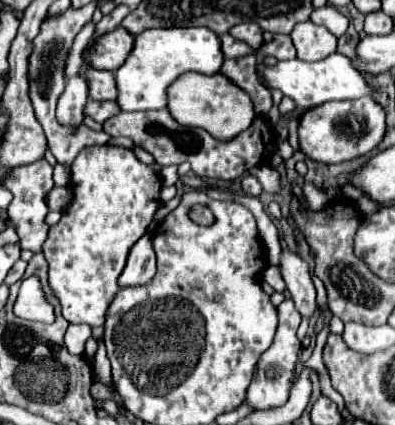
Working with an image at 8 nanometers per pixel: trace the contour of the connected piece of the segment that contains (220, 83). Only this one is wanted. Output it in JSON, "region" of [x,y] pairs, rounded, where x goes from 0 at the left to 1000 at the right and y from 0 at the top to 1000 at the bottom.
{"region":[[[471,169],[425,202],[425,264],[451,292],[516,301],[552,329],[587,329],[648,278],[633,231],[603,202],[562,174],[522,179],[506,169]]]}

